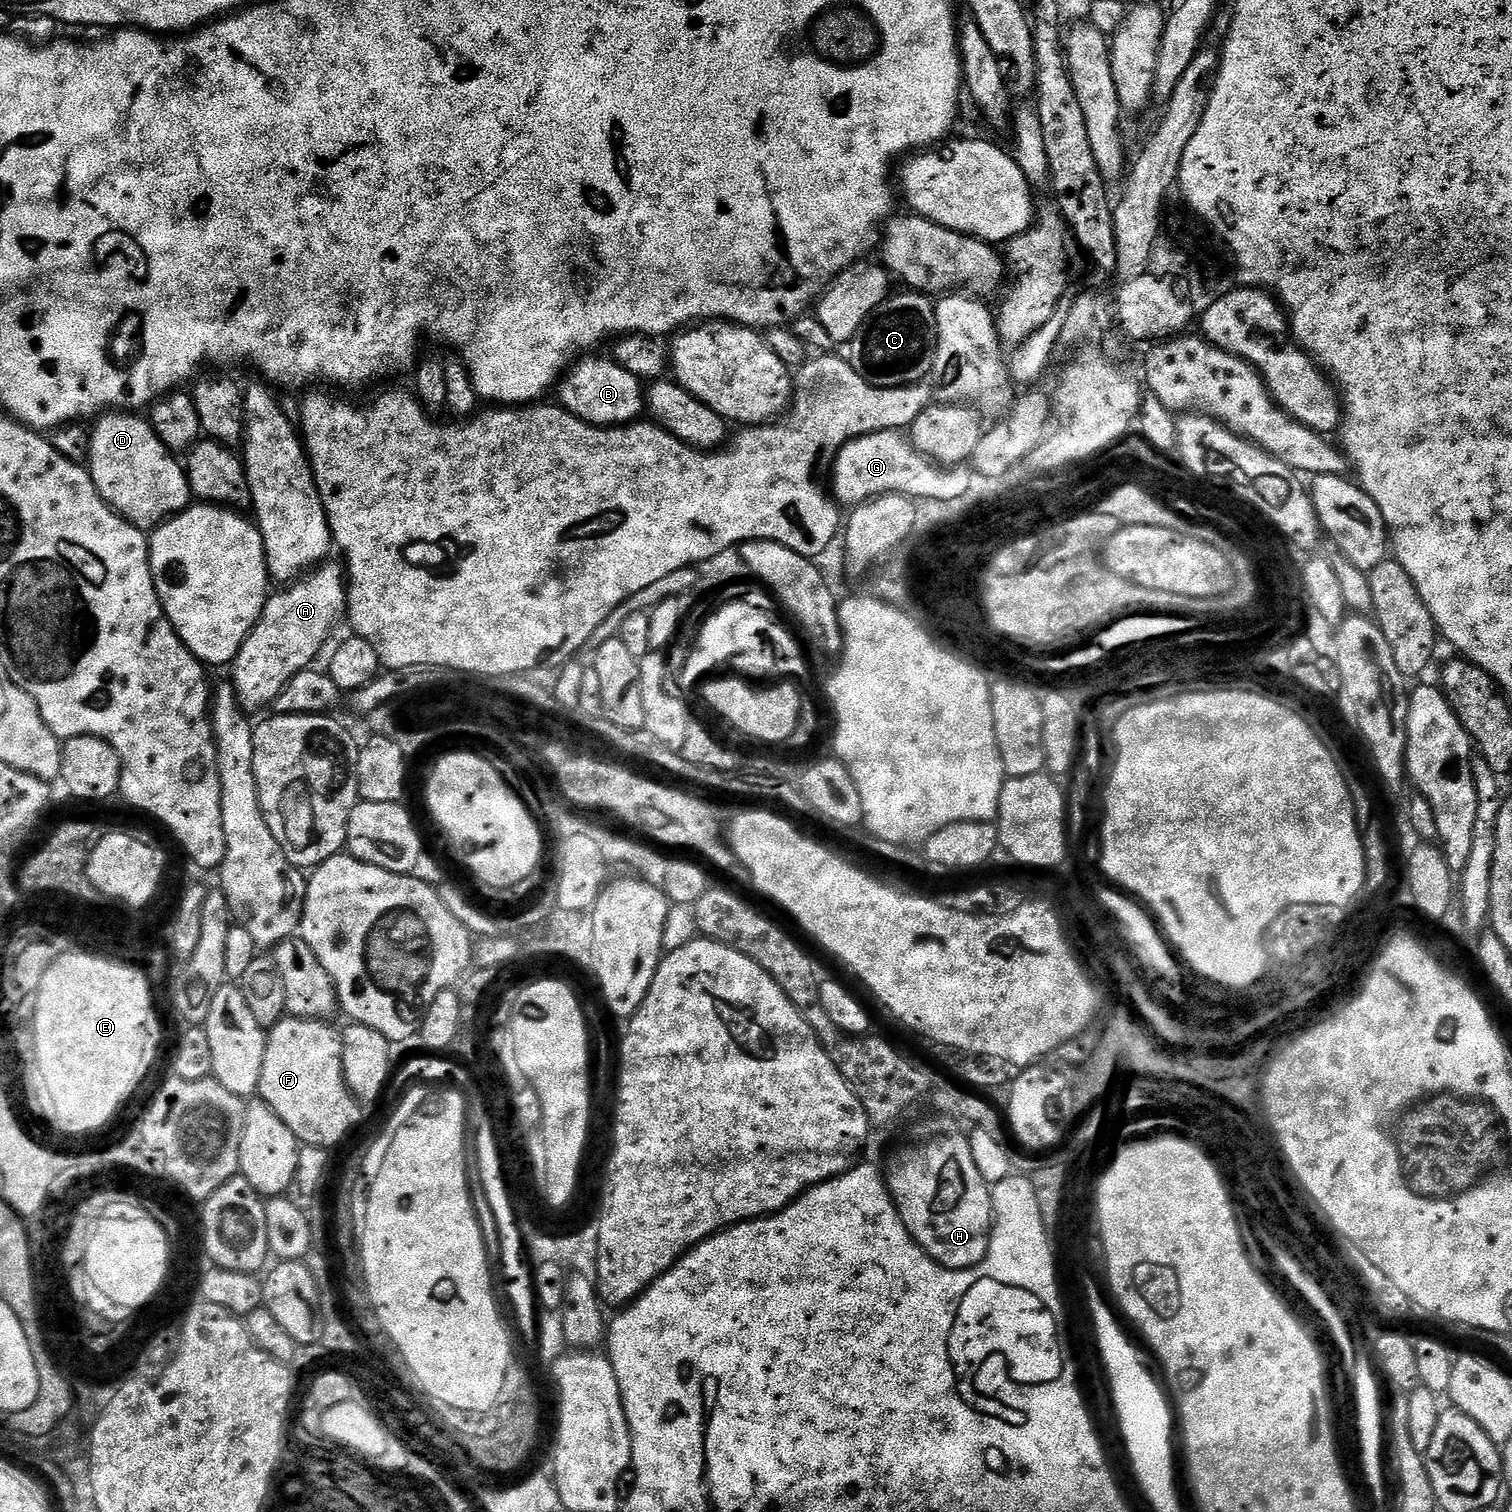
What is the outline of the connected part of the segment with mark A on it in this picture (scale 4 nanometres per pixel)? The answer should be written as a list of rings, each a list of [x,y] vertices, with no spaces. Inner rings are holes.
[[[329,558],[281,588],[284,588],[281,592],[273,591],[269,595],[254,630],[242,642],[242,650],[238,650],[230,665],[230,683],[248,710],[275,705],[278,694],[294,674],[313,667],[312,659],[323,650],[332,623],[346,612],[346,569],[339,559]]]

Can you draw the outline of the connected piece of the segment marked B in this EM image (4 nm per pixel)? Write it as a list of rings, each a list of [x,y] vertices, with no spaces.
[[[588,354],[577,359],[559,381],[559,407],[565,408],[582,422],[596,424],[599,428],[614,428],[618,424],[639,421],[640,411],[643,413],[646,408],[646,392],[642,387],[642,381],[615,360],[599,360],[592,355],[596,354]]]

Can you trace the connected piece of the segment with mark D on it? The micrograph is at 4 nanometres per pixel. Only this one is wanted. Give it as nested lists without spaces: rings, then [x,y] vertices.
[[[112,410],[101,415],[95,424],[96,429],[90,432],[86,467],[104,503],[122,519],[141,530],[151,530],[193,503],[185,465],[181,461],[179,464],[179,459],[158,438],[151,419],[143,420],[132,410]]]

